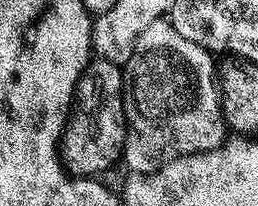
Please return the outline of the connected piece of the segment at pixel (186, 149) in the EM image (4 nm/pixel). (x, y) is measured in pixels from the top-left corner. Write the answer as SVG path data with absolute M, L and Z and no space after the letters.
M167 18L156 19L150 25L146 25L146 29L138 37L138 41L134 45L134 53L130 57L130 61L126 64L126 90L124 93L124 117L128 121L128 132L126 133L126 141L124 142L124 154L122 156L123 166L128 166L129 172L138 175L149 175L158 169L162 169L170 161L181 159L187 155L193 155L199 151L209 151L214 147L219 147L226 138L226 124L224 122L224 114L220 111L220 89L216 82L217 68L214 66L213 56L205 47L194 45L194 41L186 41L186 37L182 37L182 33L178 33L178 29L172 27L171 22Z

